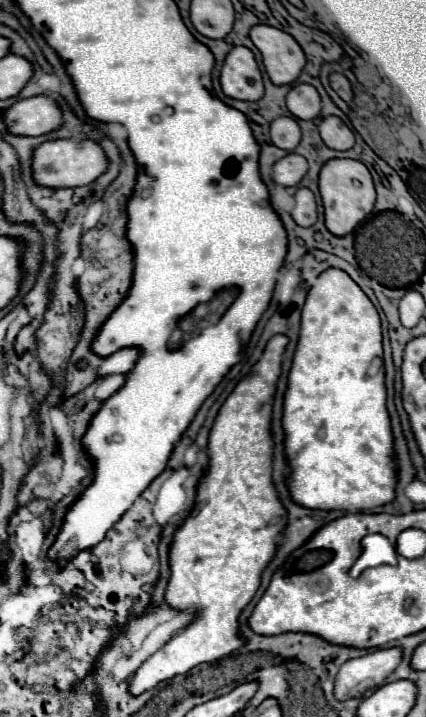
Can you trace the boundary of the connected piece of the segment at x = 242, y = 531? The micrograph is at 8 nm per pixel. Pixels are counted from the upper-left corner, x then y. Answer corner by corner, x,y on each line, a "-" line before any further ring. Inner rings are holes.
274,336
250,374
222,404
208,438
210,466
200,478
196,504
190,516
176,528
170,546
170,580
166,604
172,610
194,608
194,620
154,652
130,678
128,692
140,696
156,684
190,672
202,662
214,662
232,654
240,644
238,616
260,586
260,574
276,552
276,536
286,526
286,510
272,484
272,396
280,376
280,360
288,344
286,336

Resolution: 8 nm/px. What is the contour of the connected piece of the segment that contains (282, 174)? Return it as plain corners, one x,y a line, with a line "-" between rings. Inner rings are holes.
286,154
282,160
278,160
272,168
272,180
280,186
296,186
302,176
308,170
308,162
302,156
296,154

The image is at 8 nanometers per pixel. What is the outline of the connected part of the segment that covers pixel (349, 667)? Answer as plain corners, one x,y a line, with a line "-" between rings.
382,648
362,658
348,660
336,674
334,698
348,700
364,694
370,688
382,686
396,664
400,664
400,656
400,648

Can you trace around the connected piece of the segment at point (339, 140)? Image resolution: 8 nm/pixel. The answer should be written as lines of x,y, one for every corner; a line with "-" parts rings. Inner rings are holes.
328,116
318,126
320,138
332,150
350,150
354,146
354,132
336,116

